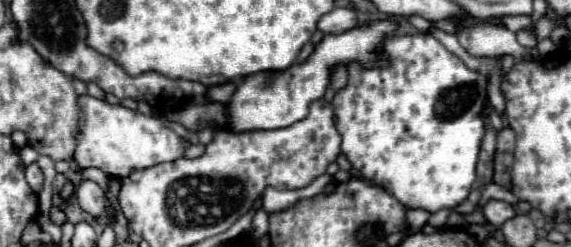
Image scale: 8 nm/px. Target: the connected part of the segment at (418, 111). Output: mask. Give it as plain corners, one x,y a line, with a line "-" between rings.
416,33
416,35
400,35
400,37
388,37
382,41
378,47
380,53
388,55
388,65
376,65
376,67
364,67
358,61
352,61
348,65
348,83
344,89
340,89
334,95
334,115
336,115
336,129
342,135
342,153
346,159
352,163
352,167
368,181
384,187
388,193
392,193
402,205
410,208
421,208
430,213
440,209
453,209
462,203
476,181
476,163
478,163
478,153
482,147
482,139
486,135
486,103
488,103
488,77
466,69
466,65
454,57
450,51
444,49
440,41
436,41
430,33

